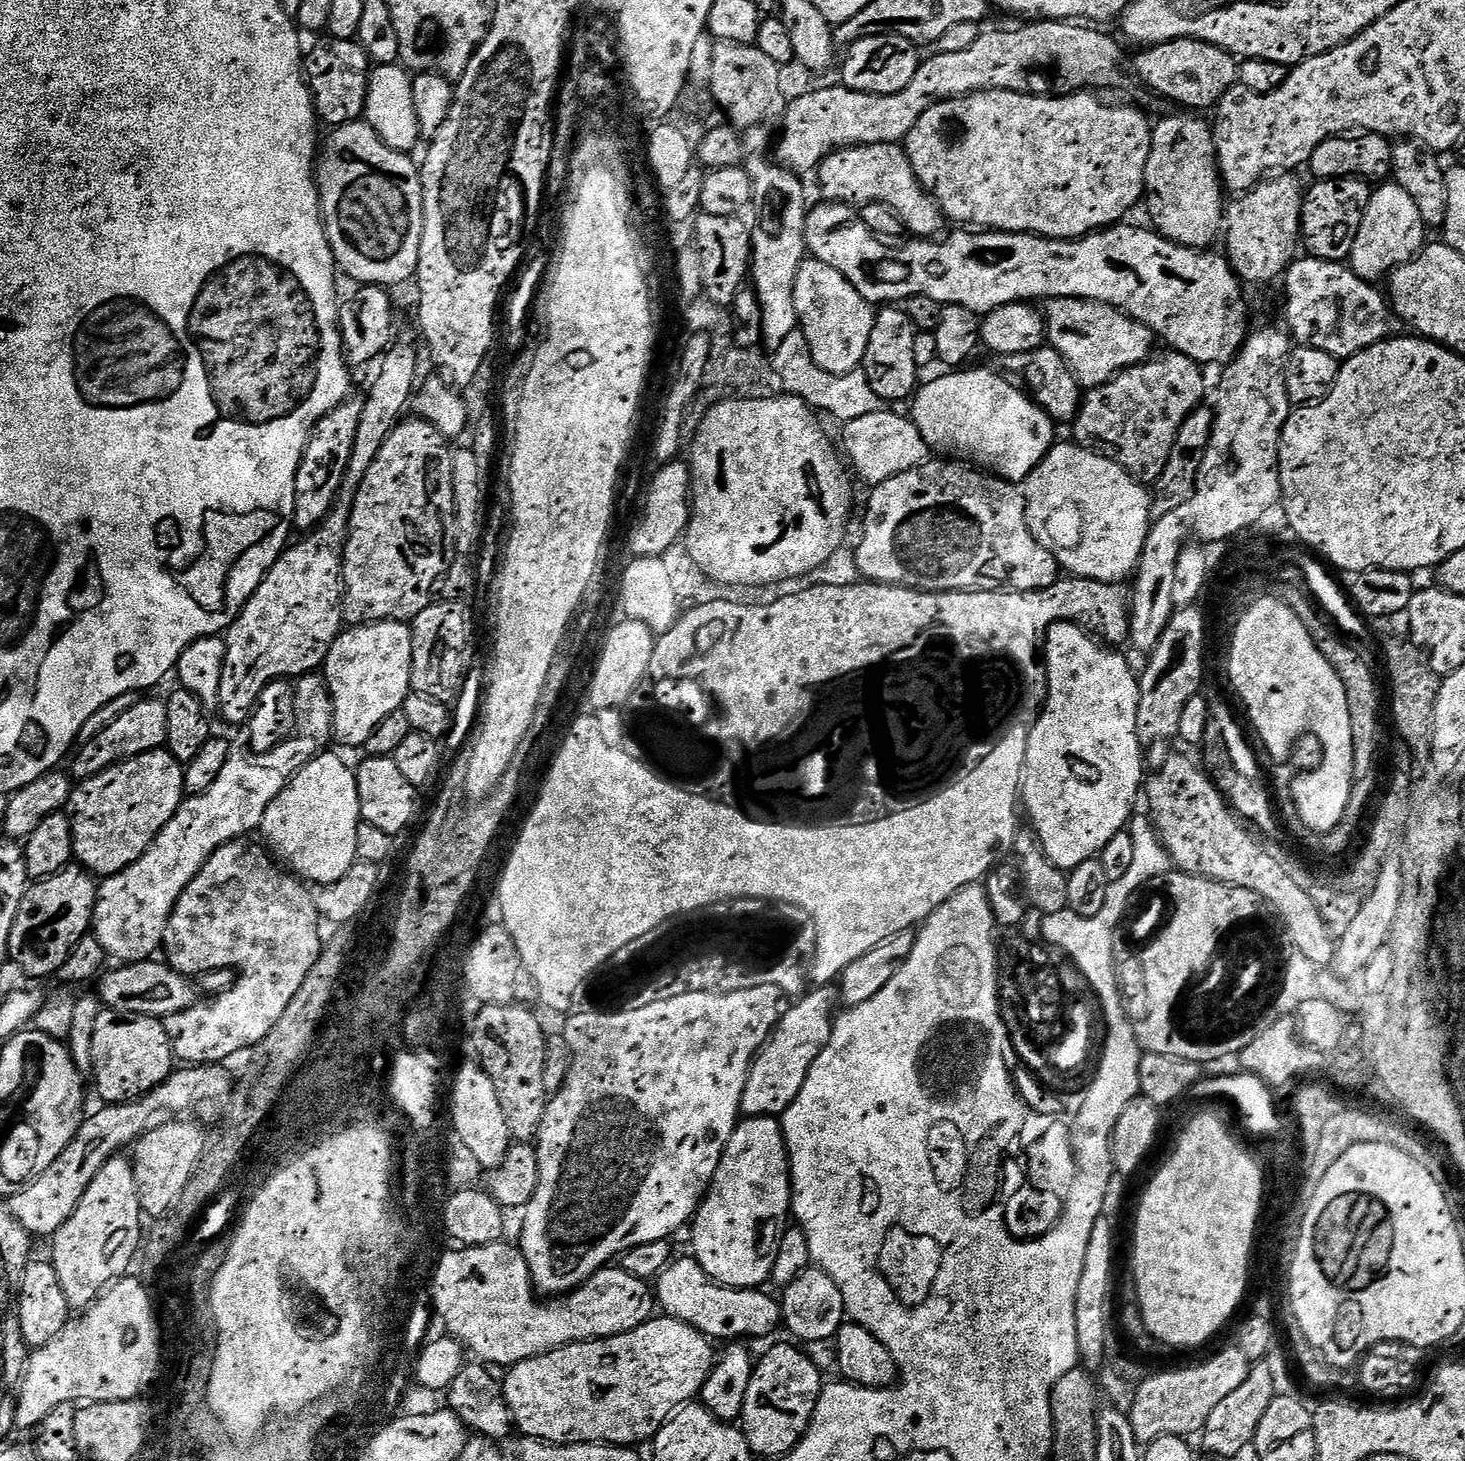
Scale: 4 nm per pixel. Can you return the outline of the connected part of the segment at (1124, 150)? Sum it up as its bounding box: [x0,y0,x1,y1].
[902,88,1153,240]

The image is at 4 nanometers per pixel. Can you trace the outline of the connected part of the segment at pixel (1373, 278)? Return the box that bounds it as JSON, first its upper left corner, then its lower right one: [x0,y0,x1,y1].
[1350,182,1426,282]

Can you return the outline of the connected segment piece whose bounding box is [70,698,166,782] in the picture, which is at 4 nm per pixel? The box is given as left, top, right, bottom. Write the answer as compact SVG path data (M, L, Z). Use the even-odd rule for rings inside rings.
M142 698L136 706L126 710L126 714L118 714L102 734L94 734L90 742L80 744L71 757L72 768L70 776L73 781L89 780L106 769L121 764L135 756L153 752L155 748L164 748L166 745L166 703L161 700ZM76 756L76 757L75 757Z

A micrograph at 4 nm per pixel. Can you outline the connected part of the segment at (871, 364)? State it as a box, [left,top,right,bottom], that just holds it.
[862,306,918,401]

